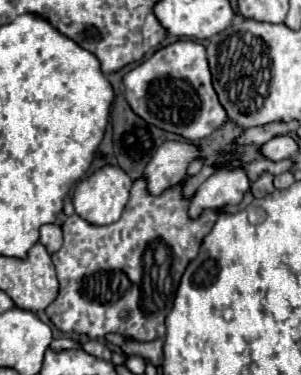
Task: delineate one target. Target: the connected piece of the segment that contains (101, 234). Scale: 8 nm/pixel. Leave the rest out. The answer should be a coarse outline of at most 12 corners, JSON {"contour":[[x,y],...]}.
{"contour":[[142,178],[118,222],[72,214],[46,308],[62,332],[164,338],[216,210]]}

